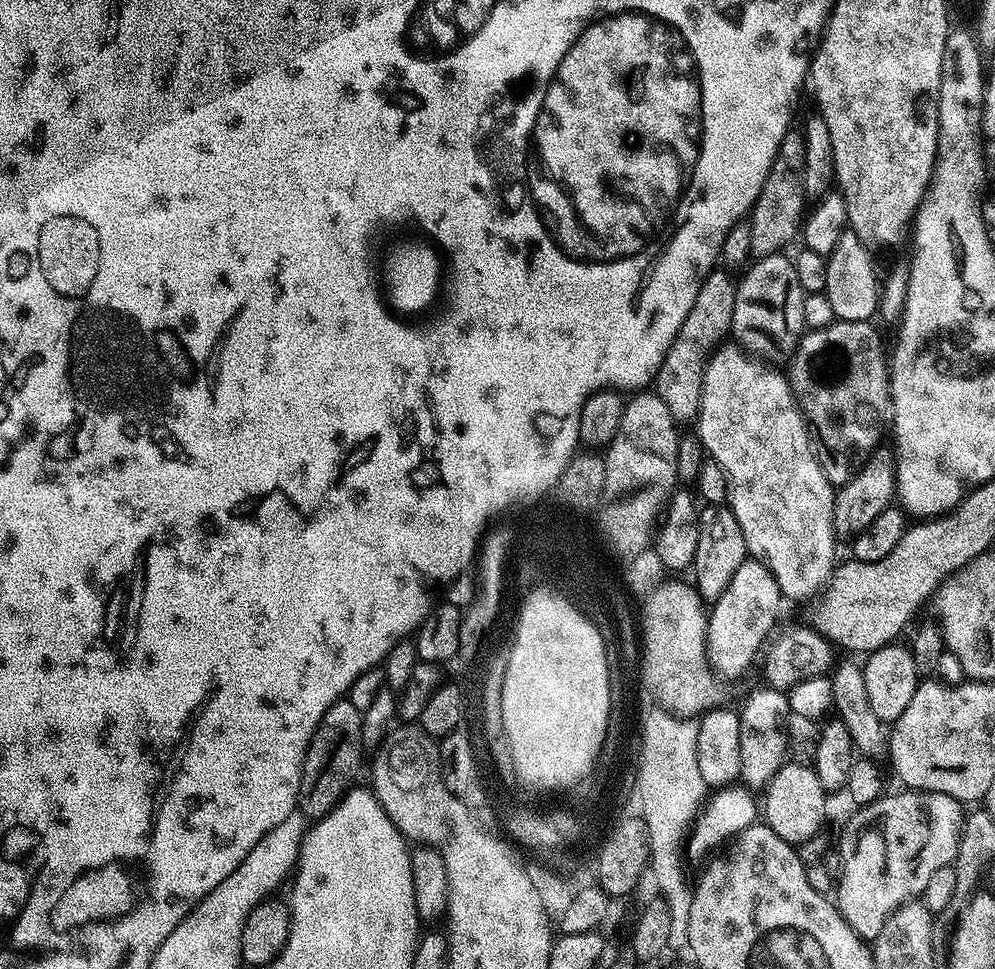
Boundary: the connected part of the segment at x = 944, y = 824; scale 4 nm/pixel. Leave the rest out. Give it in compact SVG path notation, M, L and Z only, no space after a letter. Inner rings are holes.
M899 790L900 792L896 792L891 796L891 794L885 794L880 797L880 799L875 800L873 804L866 804L855 809L856 813L853 814L852 817L849 818L848 821L844 824L844 833L840 836L840 872L838 868L838 875L835 877L834 880L834 903L836 905L837 911L840 912L840 917L844 919L846 923L848 923L848 927L852 929L856 935L866 942L875 941L877 937L879 937L880 932L884 927L888 924L888 920L891 919L896 912L899 912L901 908L913 903L923 892L926 890L926 882L930 882L930 877L933 876L934 870L942 870L943 868L949 867L956 859L956 851L958 850L958 846L960 845L960 831L964 829L964 817L966 815L965 809L963 808L961 801L955 800L954 798L950 798L946 794L938 794L937 792L917 792L915 790Z

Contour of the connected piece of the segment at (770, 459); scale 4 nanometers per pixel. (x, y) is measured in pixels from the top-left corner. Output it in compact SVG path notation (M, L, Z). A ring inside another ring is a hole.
M725 343L717 347L708 357L705 366L705 376L702 382L700 411L698 415L698 435L704 443L704 451L711 459L715 460L718 466L728 476L728 499L726 501L729 508L732 509L734 518L738 518L738 526L742 526L742 538L746 538L749 557L753 560L759 560L774 574L774 578L780 587L781 597L788 596L812 596L816 591L823 589L831 581L834 575L834 569L837 567L836 560L836 527L834 526L834 498L836 497L836 488L828 479L826 474L822 474L820 460L816 456L813 437L810 435L810 429L804 419L803 412L796 405L796 396L792 392L792 385L789 377L784 376L771 363L749 354L739 343Z

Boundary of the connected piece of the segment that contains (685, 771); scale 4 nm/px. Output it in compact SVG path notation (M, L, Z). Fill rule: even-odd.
M655 712L649 717L648 724L645 725L645 735L641 750L639 752L638 767L635 769L634 796L641 800L642 823L648 833L648 854L650 857L650 871L654 874L654 878L658 878L658 886L660 887L660 896L667 900L670 906L670 945L673 949L688 947L688 923L690 922L690 902L692 901L692 892L690 888L684 885L684 872L681 868L684 860L686 861L686 837L689 835L690 829L706 799L706 786L702 782L702 774L698 771L698 754L696 753L696 743L698 742L698 723L692 718L679 717L672 720L672 717L665 716L662 712Z

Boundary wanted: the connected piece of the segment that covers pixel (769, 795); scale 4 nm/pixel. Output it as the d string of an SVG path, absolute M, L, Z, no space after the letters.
M785 762L767 788L763 789L762 820L770 830L774 830L774 834L778 834L778 838L787 844L799 846L821 831L826 791L812 766L792 763Z

